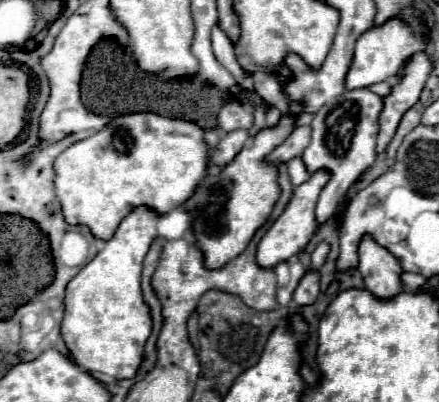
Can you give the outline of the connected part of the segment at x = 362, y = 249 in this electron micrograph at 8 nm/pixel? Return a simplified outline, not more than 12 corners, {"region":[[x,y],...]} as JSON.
{"region":[[371,235],[359,241],[365,289],[401,291],[399,261]]}

